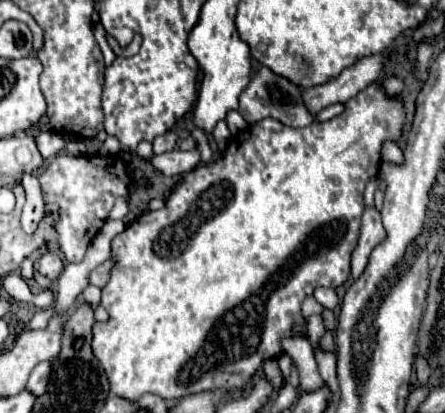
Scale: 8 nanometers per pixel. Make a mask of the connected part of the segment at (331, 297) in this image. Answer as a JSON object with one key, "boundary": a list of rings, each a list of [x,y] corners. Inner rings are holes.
{"boundary":[[[319,287],[315,293],[313,293],[313,297],[325,307],[325,309],[335,309],[337,307],[337,303],[339,303],[339,297],[337,297],[337,293],[333,291],[333,289],[323,289],[323,287]]]}

